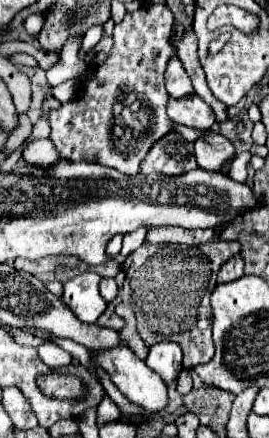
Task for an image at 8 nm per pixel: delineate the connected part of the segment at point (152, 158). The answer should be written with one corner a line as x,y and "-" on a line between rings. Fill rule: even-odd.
171,133
159,139
155,147
147,153
147,159
143,161
141,173
163,173
163,175
183,175
191,169
197,169
193,143
185,141
181,133

